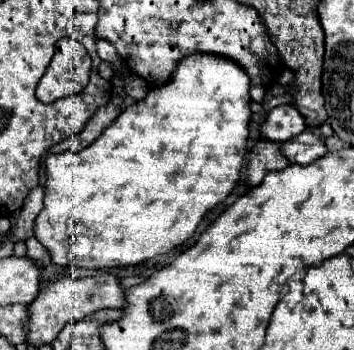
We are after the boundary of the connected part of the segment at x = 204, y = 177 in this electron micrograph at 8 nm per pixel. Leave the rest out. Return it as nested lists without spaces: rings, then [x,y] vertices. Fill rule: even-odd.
[[[189,55],[189,59],[181,59],[177,63],[177,71],[173,73],[173,79],[169,83],[163,83],[157,89],[149,89],[147,97],[129,105],[111,127],[107,127],[89,147],[81,151],[63,151],[57,155],[45,157],[45,207],[35,219],[35,237],[49,249],[53,263],[59,265],[77,265],[87,269],[105,269],[105,267],[127,267],[137,265],[145,259],[151,259],[159,253],[169,253],[173,247],[185,243],[199,223],[203,221],[205,213],[211,211],[215,205],[225,201],[233,189],[239,183],[243,157],[247,151],[247,139],[249,139],[249,121],[251,121],[251,99],[249,99],[249,75],[241,71],[235,63],[229,63],[229,59],[217,59],[217,55]]]

